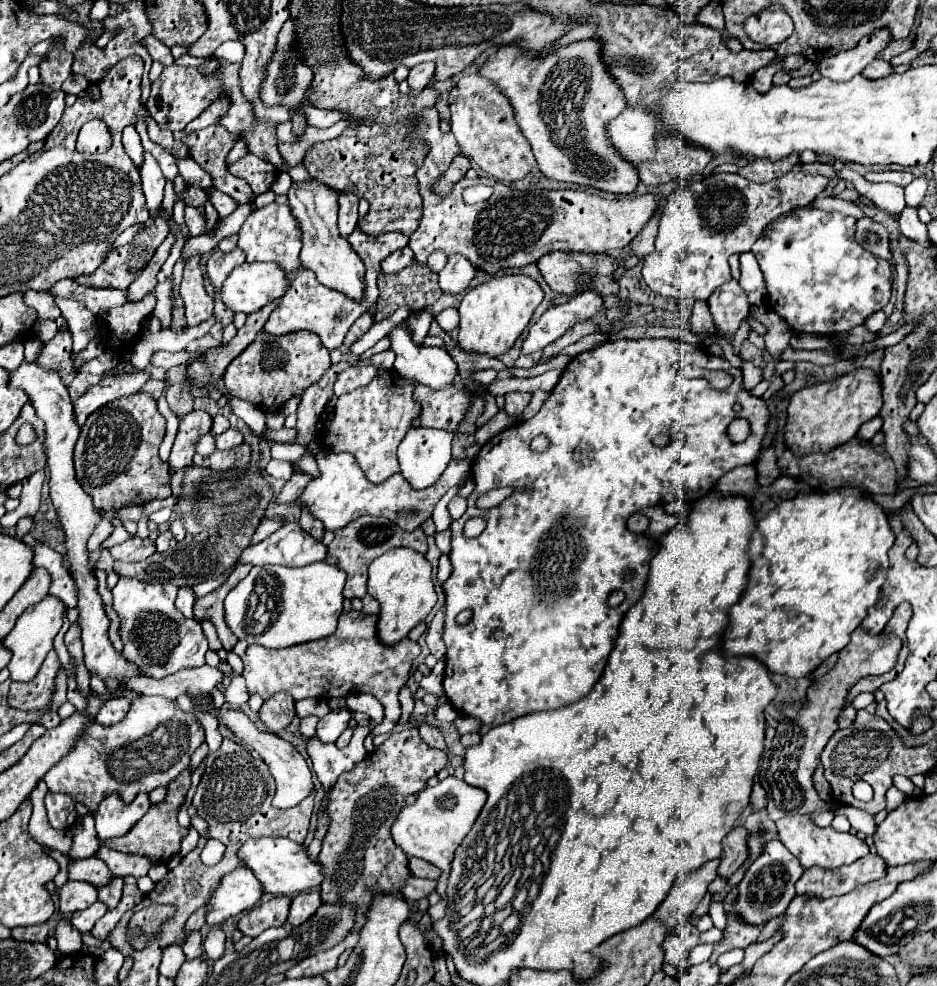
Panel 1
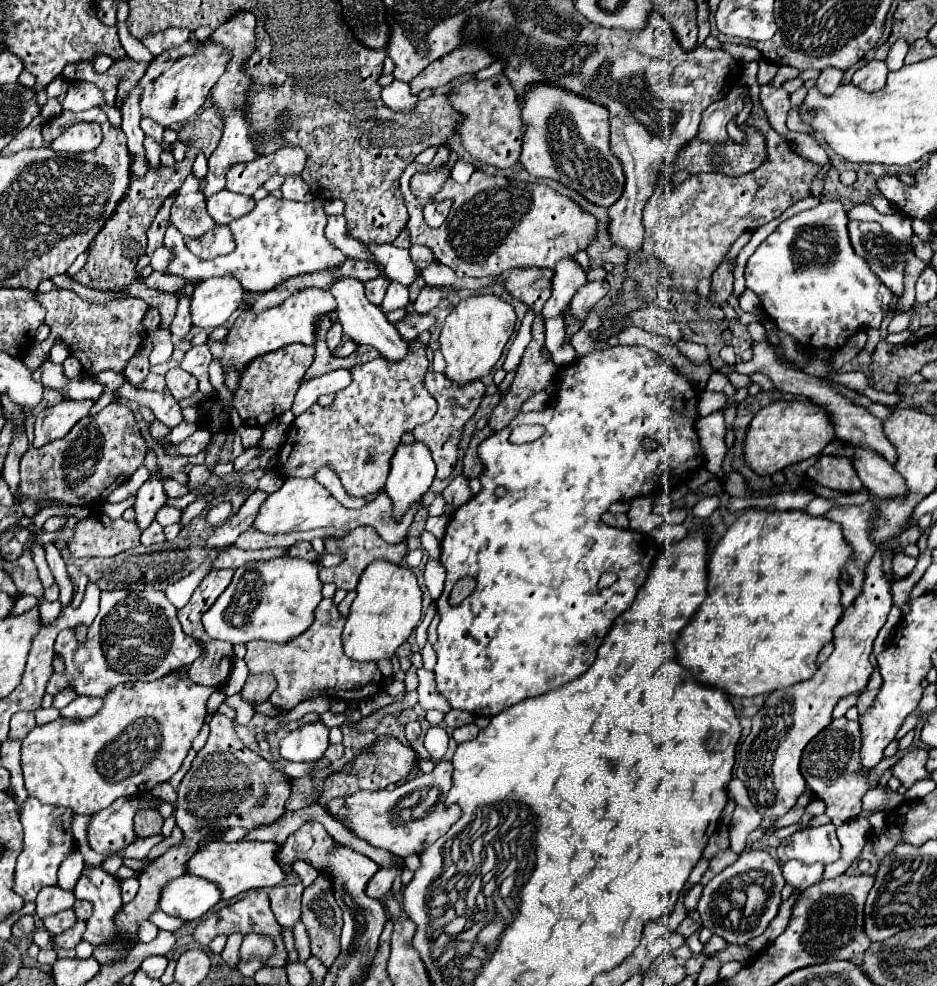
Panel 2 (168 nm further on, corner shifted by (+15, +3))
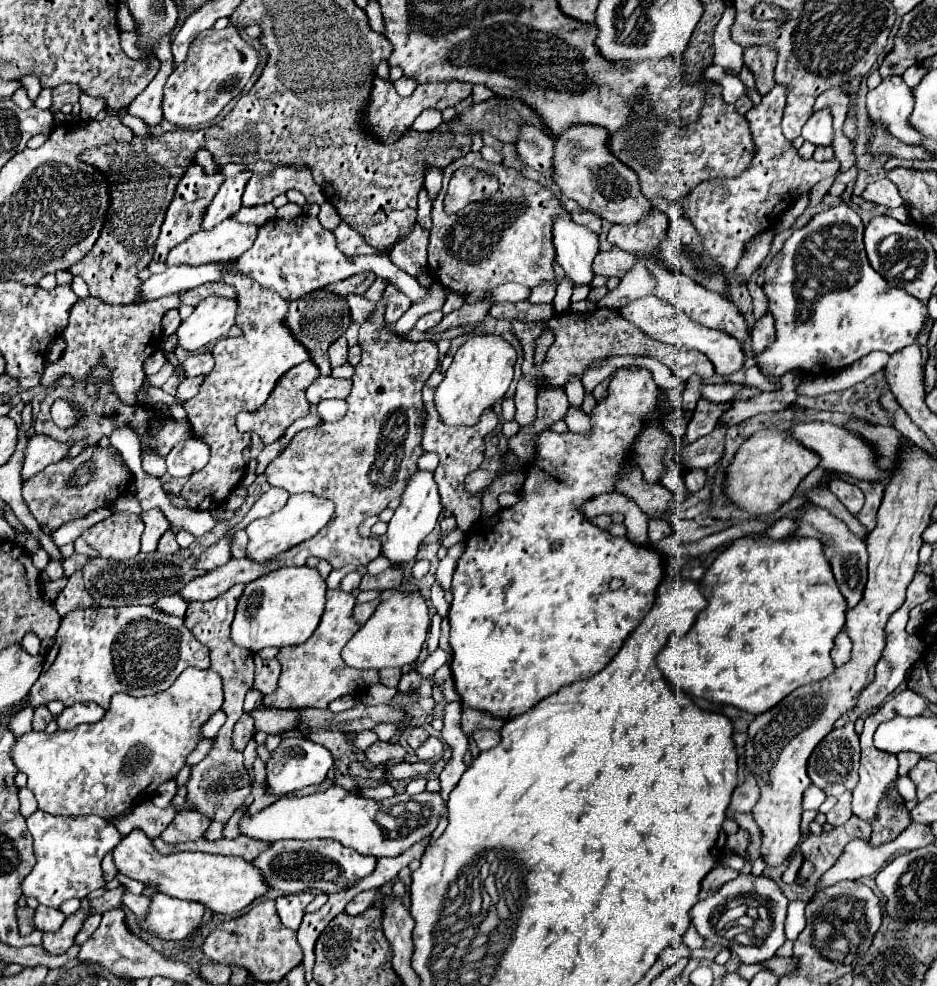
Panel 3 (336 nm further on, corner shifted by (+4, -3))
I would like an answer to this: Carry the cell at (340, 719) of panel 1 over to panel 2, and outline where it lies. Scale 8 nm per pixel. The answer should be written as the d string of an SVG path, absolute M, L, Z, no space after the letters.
M318 721L290 731L280 741L280 757L292 763L312 763L324 757L328 749L328 727Z

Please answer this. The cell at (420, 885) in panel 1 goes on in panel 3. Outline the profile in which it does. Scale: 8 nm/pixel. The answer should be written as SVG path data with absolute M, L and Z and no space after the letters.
M369 889L369 891L361 891L353 901L347 903L345 913L349 915L361 915L363 911L367 911L369 907L373 907L375 899L379 897L379 889Z

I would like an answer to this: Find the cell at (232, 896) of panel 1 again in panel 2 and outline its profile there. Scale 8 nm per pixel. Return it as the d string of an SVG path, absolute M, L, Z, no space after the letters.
M182 875L178 879L168 881L160 893L160 909L166 915L178 917L182 921L200 919L218 901L218 887L206 879L192 875Z

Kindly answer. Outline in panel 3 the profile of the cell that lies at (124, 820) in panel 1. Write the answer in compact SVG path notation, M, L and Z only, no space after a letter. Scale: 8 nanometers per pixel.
M133 829L129 835L121 837L113 849L113 863L119 873L137 879L141 883L153 883L159 891L207 905L213 913L237 913L245 909L253 899L263 897L271 887L265 883L263 873L251 861L231 855L211 855L211 853L173 853L161 855L153 849L151 839L141 831Z

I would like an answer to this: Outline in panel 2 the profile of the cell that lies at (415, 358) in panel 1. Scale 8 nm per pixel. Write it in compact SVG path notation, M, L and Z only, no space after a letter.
M340 279L332 285L330 293L336 297L338 301L338 321L344 329L344 333L354 339L356 343L366 343L372 345L380 351L382 357L390 359L390 361L400 361L406 353L408 353L408 343L402 341L402 337L398 335L398 331L394 329L394 325L386 319L382 307L372 305L366 295L364 295L364 283L356 281L356 279Z

